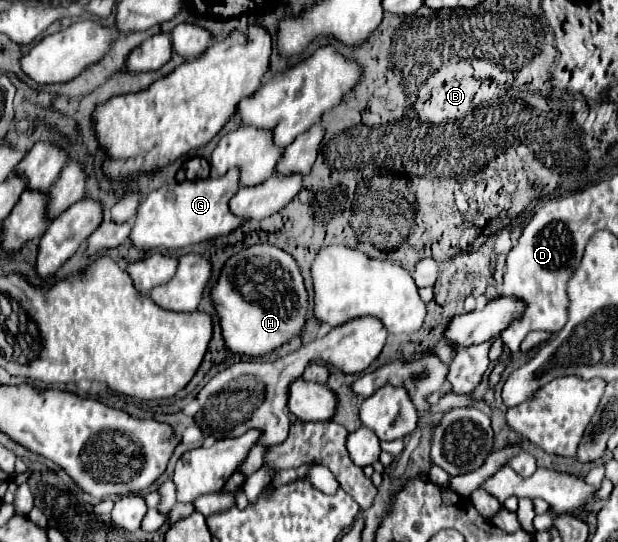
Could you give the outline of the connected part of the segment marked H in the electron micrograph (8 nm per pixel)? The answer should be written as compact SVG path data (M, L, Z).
M253 245L231 257L211 291L221 317L223 339L233 353L261 357L299 337L307 321L309 293L293 255L273 245Z

